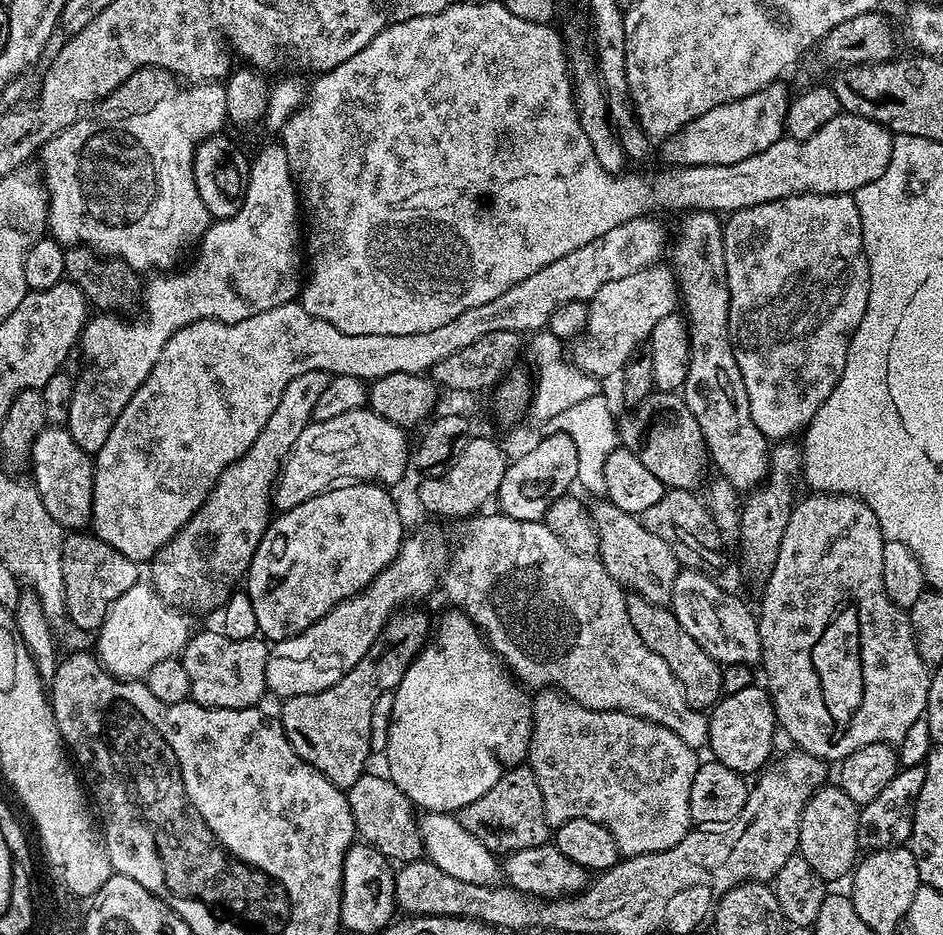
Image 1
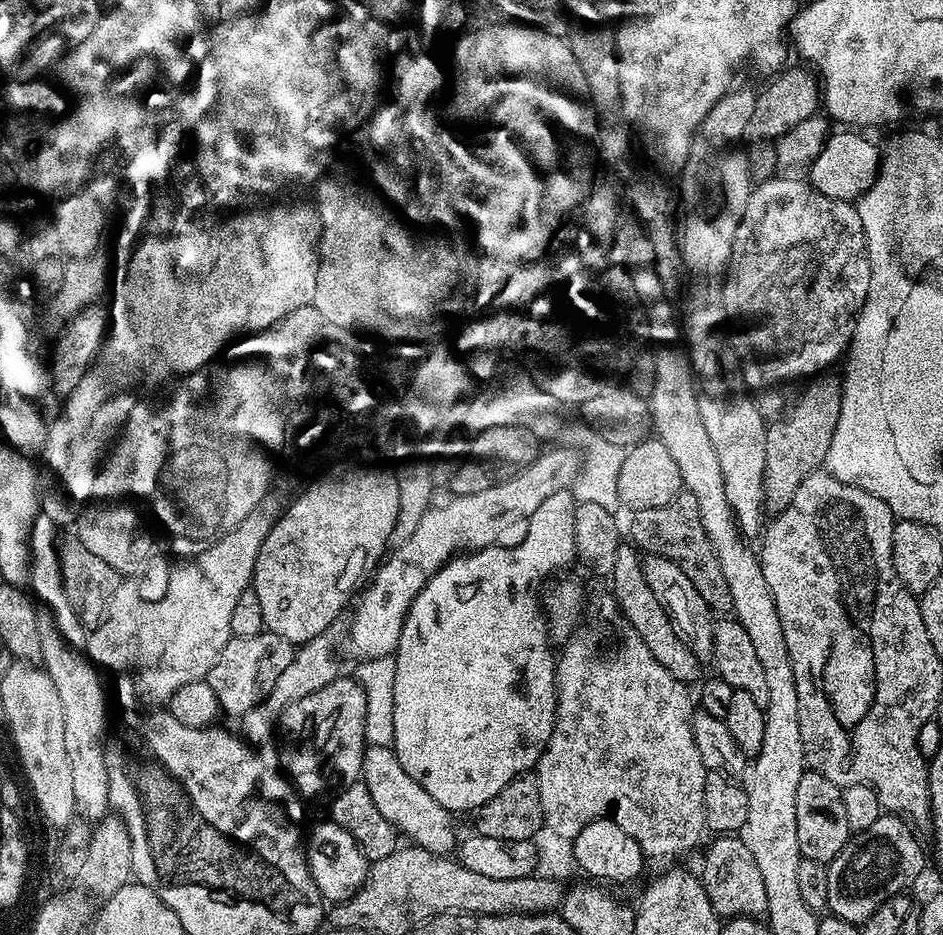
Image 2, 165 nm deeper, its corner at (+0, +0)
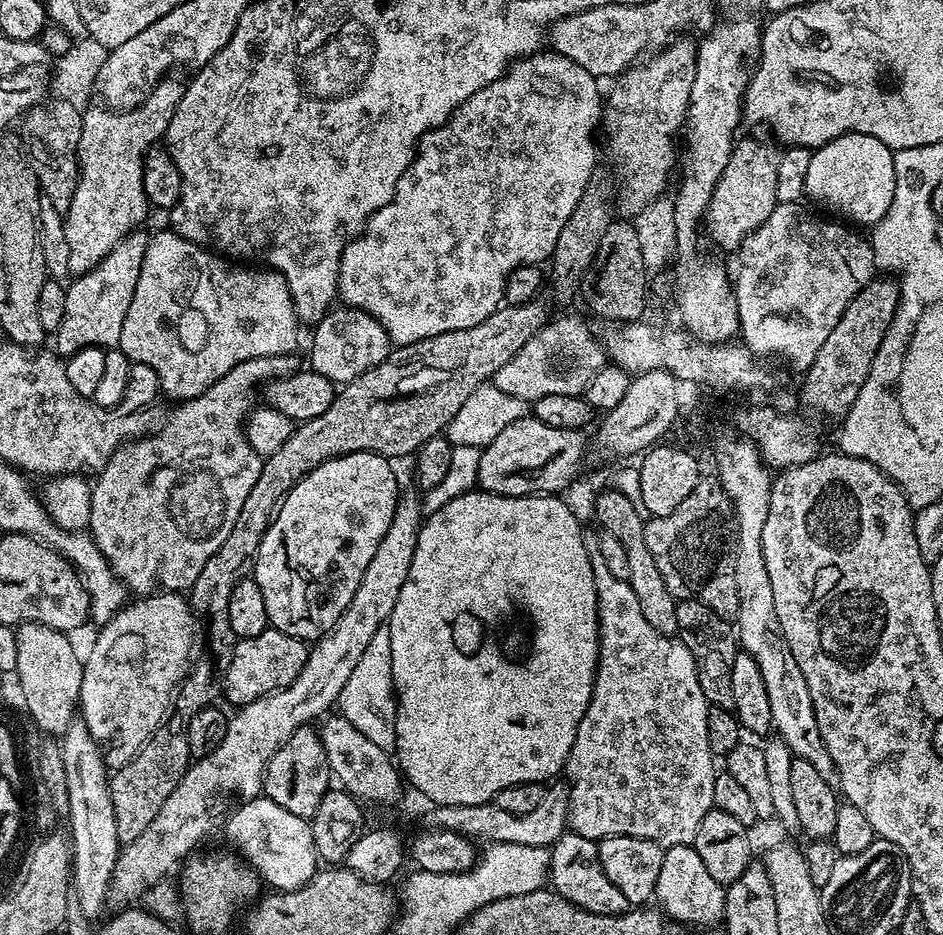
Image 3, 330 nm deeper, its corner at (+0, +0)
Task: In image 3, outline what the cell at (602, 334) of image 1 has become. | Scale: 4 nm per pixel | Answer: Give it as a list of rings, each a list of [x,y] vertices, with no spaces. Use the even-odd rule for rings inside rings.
[[[556,320],[544,325],[542,340],[540,336],[532,336],[502,370],[498,370],[494,377],[494,385],[498,390],[508,395],[517,396],[518,399],[531,402],[538,398],[546,398],[546,394],[566,394],[578,396],[590,382],[598,370],[602,370],[606,363],[606,349],[599,339],[596,340],[588,333],[584,324],[576,320]],[[540,342],[552,348],[552,372],[540,372]]]

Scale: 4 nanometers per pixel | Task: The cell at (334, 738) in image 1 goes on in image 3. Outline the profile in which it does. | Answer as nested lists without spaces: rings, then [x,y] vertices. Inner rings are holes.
[[[315,727],[296,728],[290,738],[268,760],[268,768],[264,771],[263,795],[269,796],[282,810],[290,810],[290,814],[298,814],[298,818],[311,821],[318,810],[318,802],[330,790],[330,771],[328,769],[326,750],[320,740],[319,731]]]

